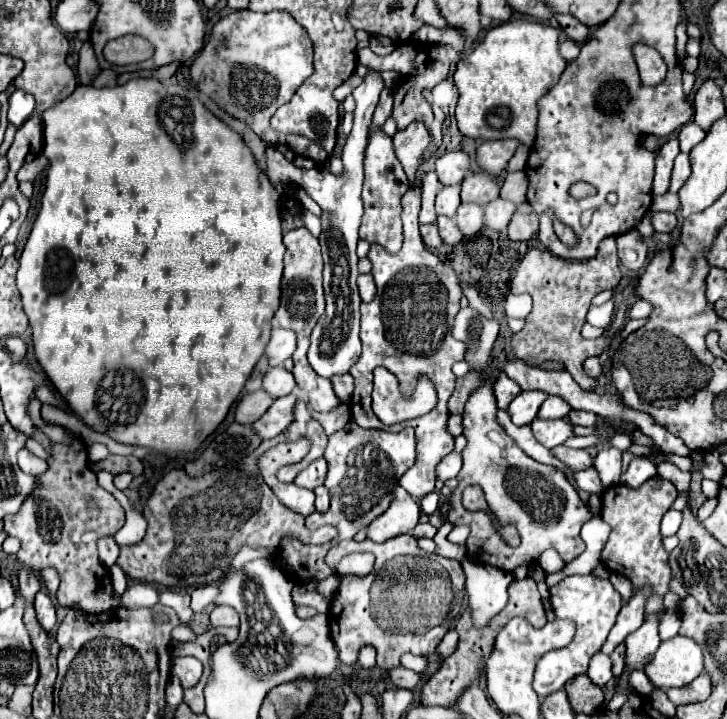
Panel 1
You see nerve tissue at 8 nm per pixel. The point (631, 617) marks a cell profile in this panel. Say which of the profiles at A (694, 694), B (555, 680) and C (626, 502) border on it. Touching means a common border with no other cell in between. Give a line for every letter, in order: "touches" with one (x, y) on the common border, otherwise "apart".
A: apart
B: touches (611, 628)
C: touches (644, 607)

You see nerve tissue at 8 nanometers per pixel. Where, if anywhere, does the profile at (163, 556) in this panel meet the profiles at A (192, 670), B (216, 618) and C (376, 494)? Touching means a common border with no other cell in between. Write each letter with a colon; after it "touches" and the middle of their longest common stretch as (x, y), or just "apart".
A: apart
B: apart
C: touches (321, 526)

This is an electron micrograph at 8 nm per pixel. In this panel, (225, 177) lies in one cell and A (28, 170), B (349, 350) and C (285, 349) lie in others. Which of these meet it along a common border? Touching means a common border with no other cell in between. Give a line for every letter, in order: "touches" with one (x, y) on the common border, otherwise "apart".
A: touches (48, 161)
B: touches (270, 179)
C: touches (268, 341)

